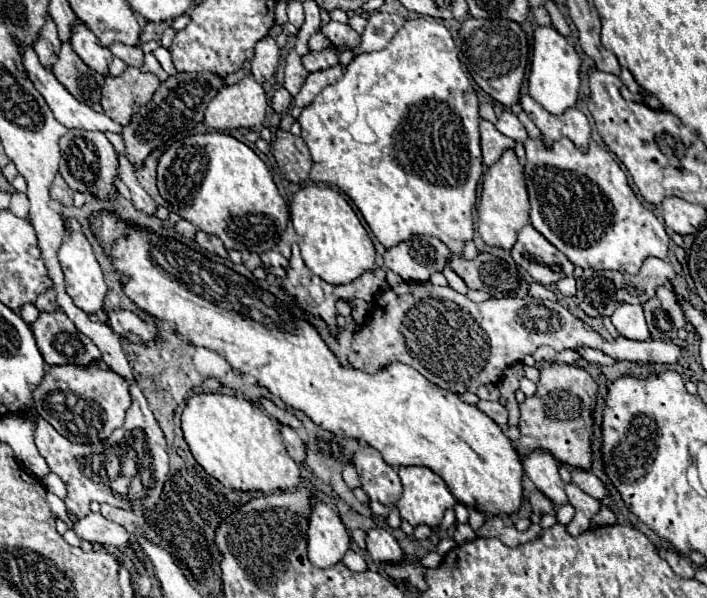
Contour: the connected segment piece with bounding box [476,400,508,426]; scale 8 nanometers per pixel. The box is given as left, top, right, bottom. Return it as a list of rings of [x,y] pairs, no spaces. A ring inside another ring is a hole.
[[[480,400],[476,404],[486,416],[490,416],[498,426],[506,426],[508,424],[508,410],[500,404],[500,402],[484,402]]]

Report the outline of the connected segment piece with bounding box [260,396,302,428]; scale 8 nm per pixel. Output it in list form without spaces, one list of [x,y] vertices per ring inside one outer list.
[[[260,398],[260,404],[266,408],[266,412],[274,418],[274,420],[278,420],[278,422],[282,422],[282,424],[288,424],[288,426],[292,426],[292,428],[300,428],[302,426],[302,422],[294,416],[294,414],[290,414],[288,410],[284,410],[284,408],[278,408],[272,400],[268,400],[268,398]]]

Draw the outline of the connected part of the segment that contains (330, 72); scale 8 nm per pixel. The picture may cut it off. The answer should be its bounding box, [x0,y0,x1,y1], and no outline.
[294,66,342,108]

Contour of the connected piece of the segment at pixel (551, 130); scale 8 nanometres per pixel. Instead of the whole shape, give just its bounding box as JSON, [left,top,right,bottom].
[520,96,590,150]

